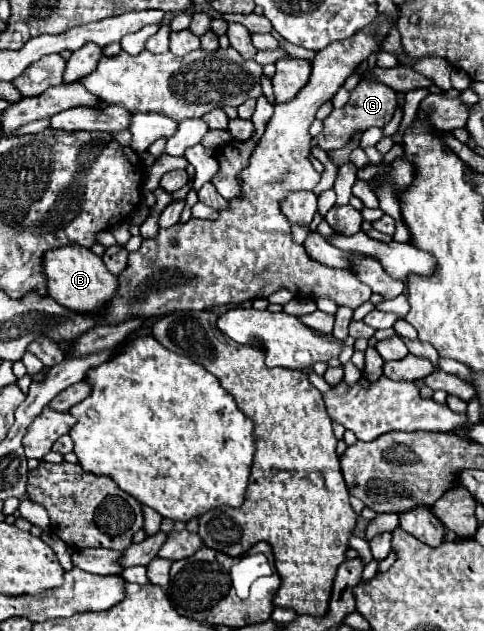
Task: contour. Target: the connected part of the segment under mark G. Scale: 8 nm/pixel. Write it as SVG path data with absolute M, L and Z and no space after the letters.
M361 80L355 86L355 90L351 90L349 102L341 110L333 110L325 118L325 128L317 138L311 140L311 146L321 146L325 152L335 150L335 148L343 148L349 142L349 138L353 136L353 132L367 130L371 126L385 126L393 118L395 106L397 106L397 92L395 90L391 90L385 84L379 84L375 80Z

